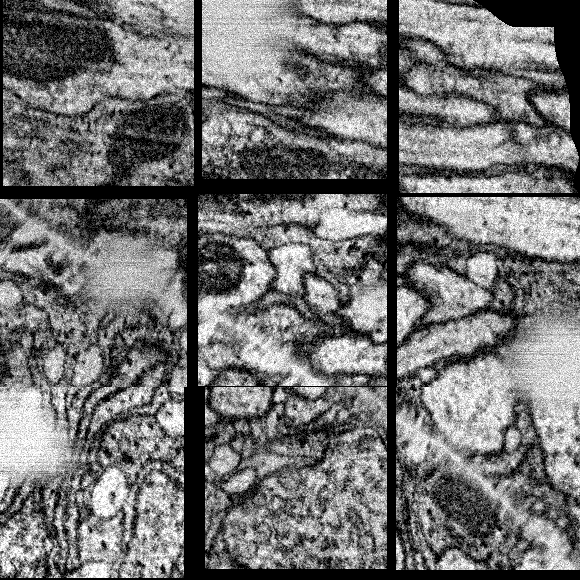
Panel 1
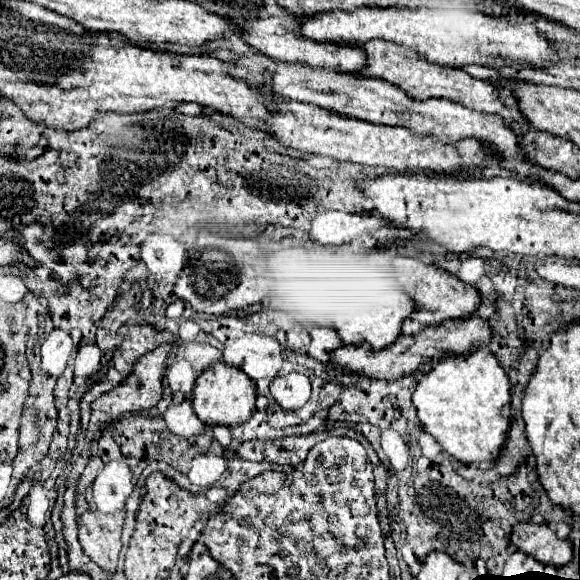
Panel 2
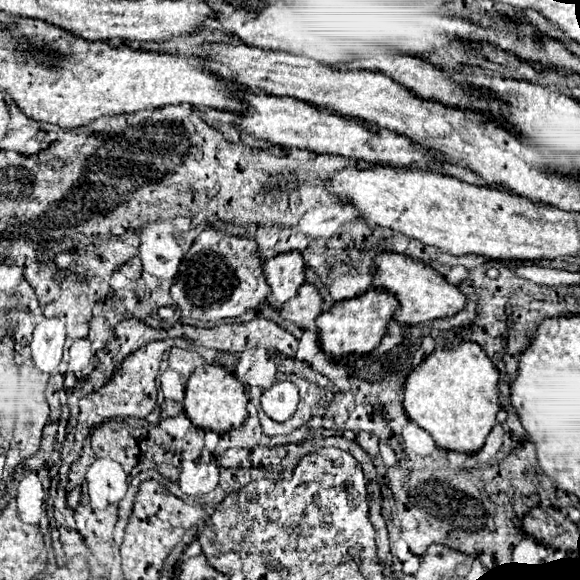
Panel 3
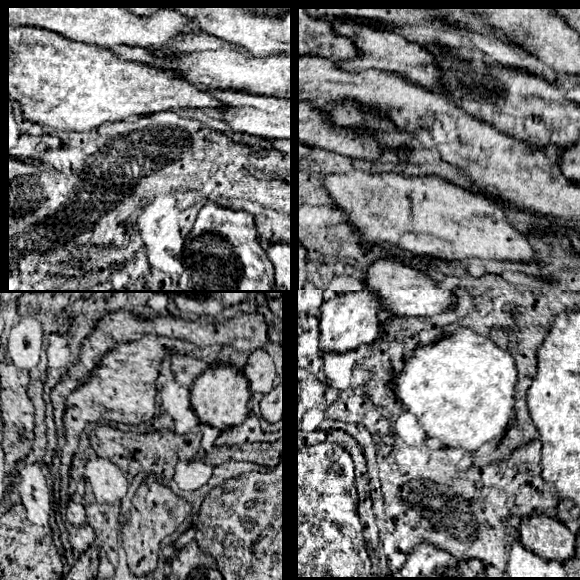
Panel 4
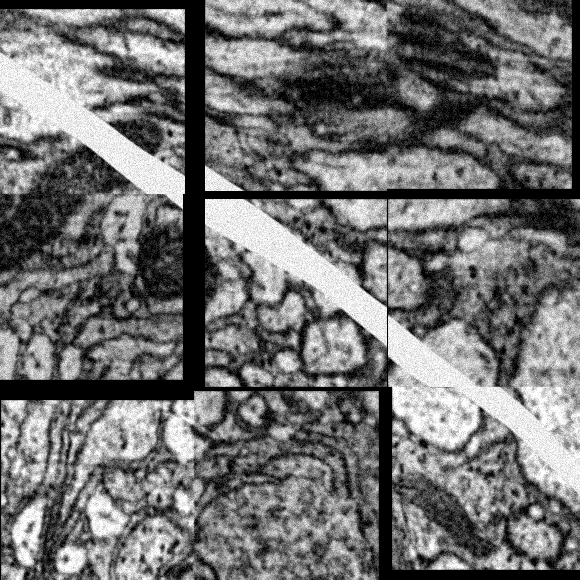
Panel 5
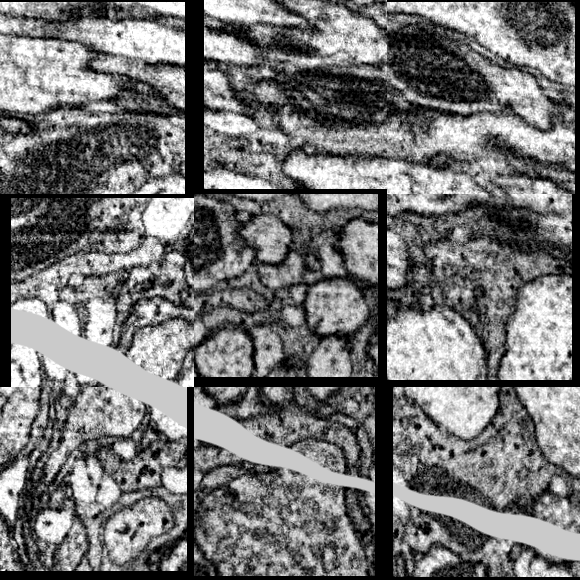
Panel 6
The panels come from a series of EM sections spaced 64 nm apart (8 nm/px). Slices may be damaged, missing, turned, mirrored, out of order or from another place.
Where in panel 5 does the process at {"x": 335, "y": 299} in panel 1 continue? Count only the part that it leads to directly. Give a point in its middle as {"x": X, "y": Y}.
{"x": 291, "y": 315}

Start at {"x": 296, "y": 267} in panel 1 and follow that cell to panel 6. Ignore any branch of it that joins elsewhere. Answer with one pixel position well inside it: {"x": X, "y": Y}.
{"x": 271, "y": 239}

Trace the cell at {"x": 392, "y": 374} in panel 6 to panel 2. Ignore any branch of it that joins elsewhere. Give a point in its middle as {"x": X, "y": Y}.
{"x": 464, "y": 403}

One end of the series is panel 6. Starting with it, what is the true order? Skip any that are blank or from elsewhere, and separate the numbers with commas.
6, 5, 4, 3, 2, 1

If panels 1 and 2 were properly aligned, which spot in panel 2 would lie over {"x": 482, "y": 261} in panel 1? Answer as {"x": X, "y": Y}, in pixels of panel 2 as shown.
{"x": 478, "y": 262}

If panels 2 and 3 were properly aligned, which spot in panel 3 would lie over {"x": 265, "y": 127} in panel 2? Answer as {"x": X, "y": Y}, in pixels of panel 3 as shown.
{"x": 269, "y": 126}

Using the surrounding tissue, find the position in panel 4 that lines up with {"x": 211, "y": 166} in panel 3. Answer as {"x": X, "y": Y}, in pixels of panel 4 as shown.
{"x": 214, "y": 156}

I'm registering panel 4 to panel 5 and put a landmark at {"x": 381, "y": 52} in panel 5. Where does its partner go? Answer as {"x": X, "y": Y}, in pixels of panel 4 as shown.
{"x": 386, "y": 77}

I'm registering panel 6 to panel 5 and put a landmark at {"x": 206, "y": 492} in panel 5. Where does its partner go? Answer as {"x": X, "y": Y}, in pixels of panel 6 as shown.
{"x": 204, "y": 483}

